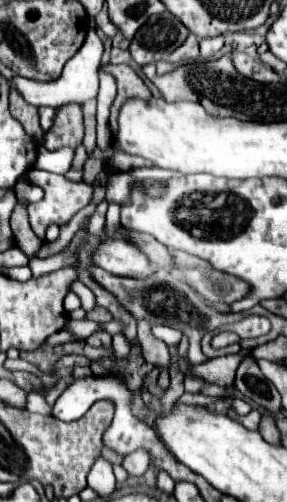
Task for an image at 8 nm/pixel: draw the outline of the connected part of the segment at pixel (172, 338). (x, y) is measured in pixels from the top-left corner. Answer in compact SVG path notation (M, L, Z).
M154 325L154 327L152 327L152 335L154 335L156 339L164 341L168 347L170 347L170 345L178 345L180 339L182 339L182 333L180 333L180 331L176 331L176 329L172 329L172 327L164 327L164 325Z

